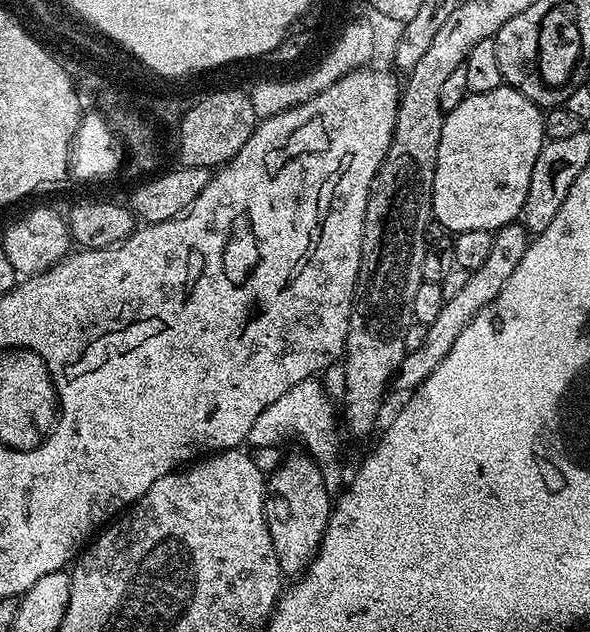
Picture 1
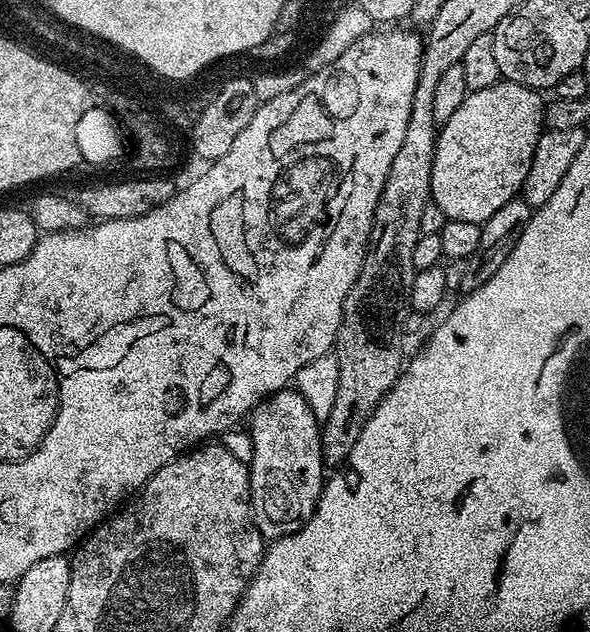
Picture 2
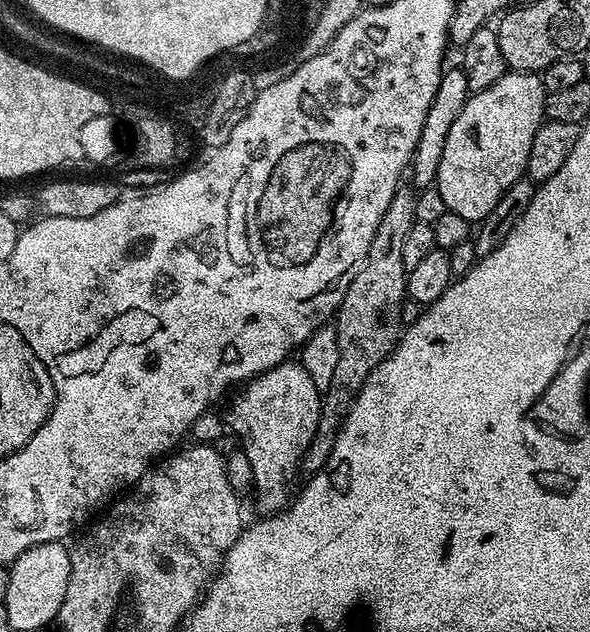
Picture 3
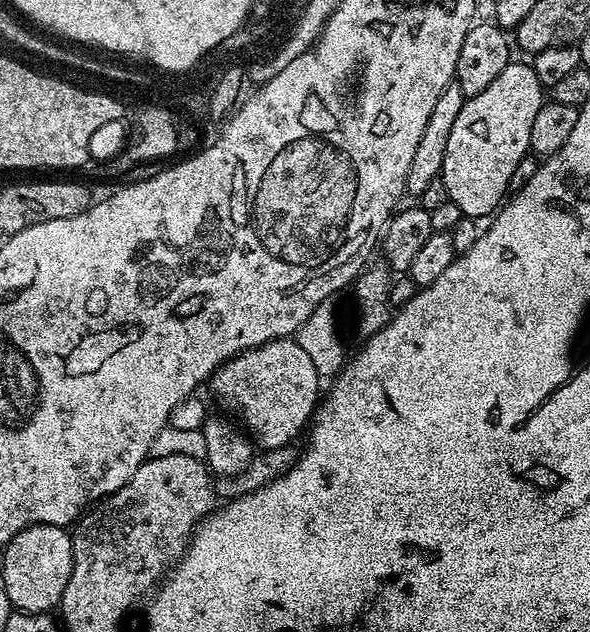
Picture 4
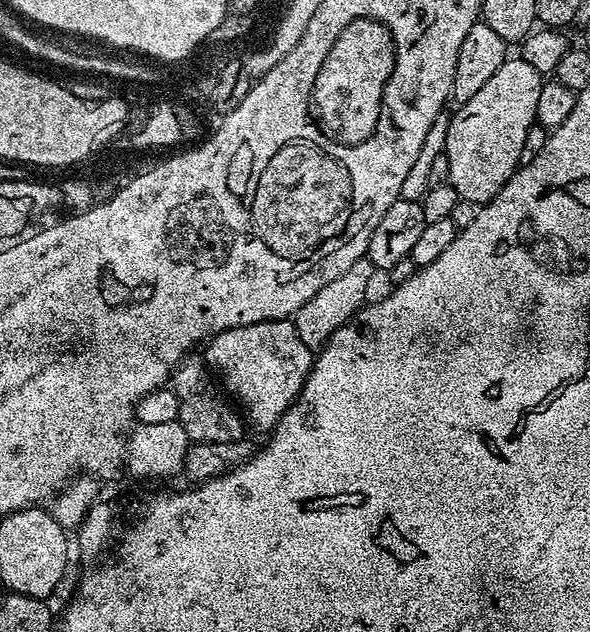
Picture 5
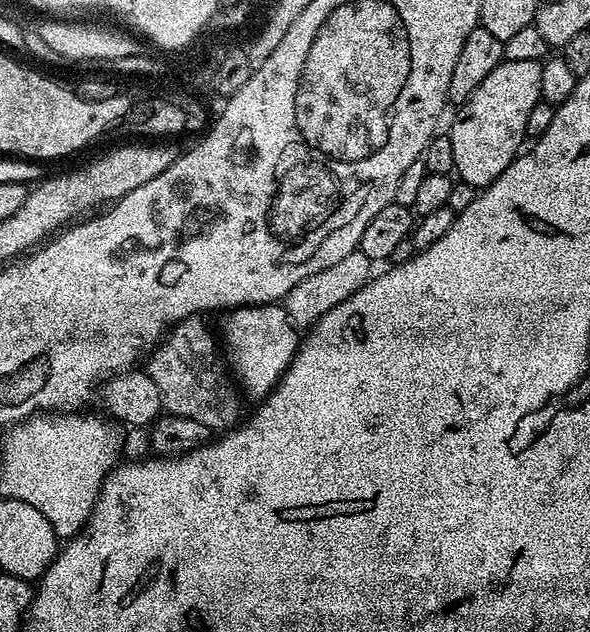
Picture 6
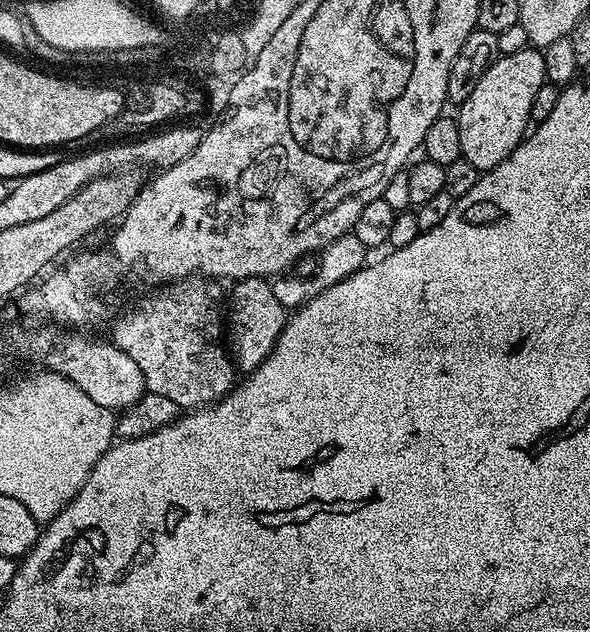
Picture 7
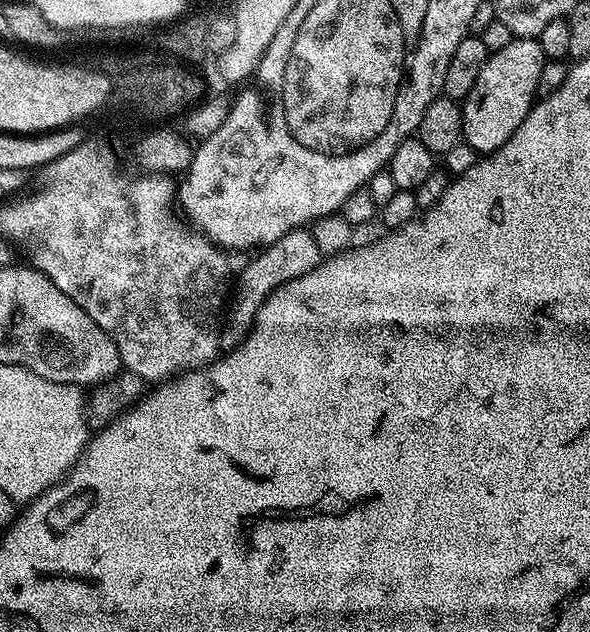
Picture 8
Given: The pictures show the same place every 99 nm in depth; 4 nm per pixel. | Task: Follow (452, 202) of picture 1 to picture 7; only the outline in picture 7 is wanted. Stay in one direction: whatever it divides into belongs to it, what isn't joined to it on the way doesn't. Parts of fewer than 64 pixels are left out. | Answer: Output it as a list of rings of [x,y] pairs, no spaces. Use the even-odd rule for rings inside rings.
[[[529,46],[518,54],[499,55],[486,74],[474,86],[466,102],[458,105],[460,116],[455,117],[458,139],[462,142],[461,157],[477,168],[480,174],[489,172],[498,162],[510,158],[530,128],[530,106],[538,89],[545,84],[546,62],[538,47]]]

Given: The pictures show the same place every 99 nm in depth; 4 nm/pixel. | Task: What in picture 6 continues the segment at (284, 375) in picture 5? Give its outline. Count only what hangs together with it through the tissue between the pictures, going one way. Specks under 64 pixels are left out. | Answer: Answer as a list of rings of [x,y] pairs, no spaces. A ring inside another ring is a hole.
[[[283,303],[244,304],[223,313],[218,340],[231,379],[255,398],[263,398],[275,388],[290,366],[298,347],[297,325],[293,324]]]

